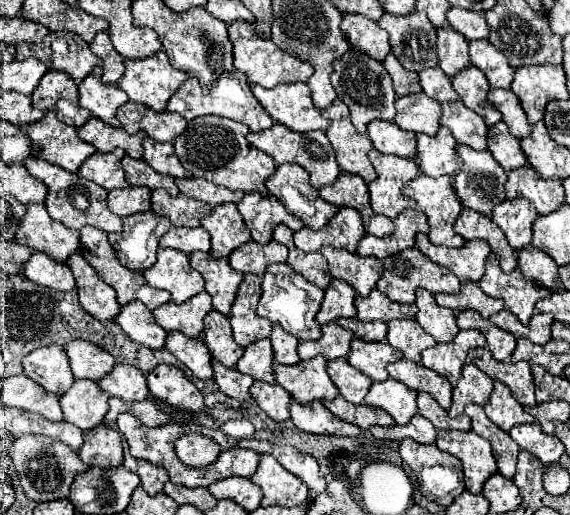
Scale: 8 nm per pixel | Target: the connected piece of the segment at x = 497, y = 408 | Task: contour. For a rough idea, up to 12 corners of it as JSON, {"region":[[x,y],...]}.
{"region":[[495,380],[483,408],[487,418],[505,432],[517,424],[535,422]]}

